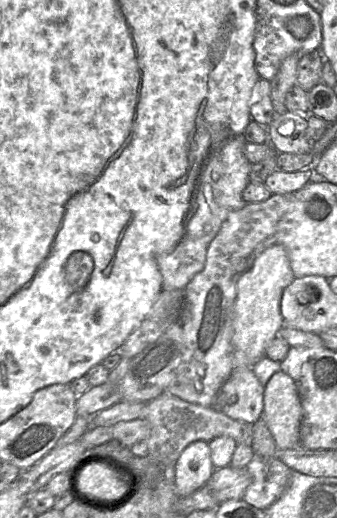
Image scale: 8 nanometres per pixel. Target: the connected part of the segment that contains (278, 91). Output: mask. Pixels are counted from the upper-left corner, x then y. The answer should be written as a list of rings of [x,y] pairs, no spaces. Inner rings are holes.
[[[290,55],[285,58],[279,67],[276,76],[270,80],[275,115],[280,115],[287,111],[285,99],[290,89],[297,84],[299,60],[299,55]]]

